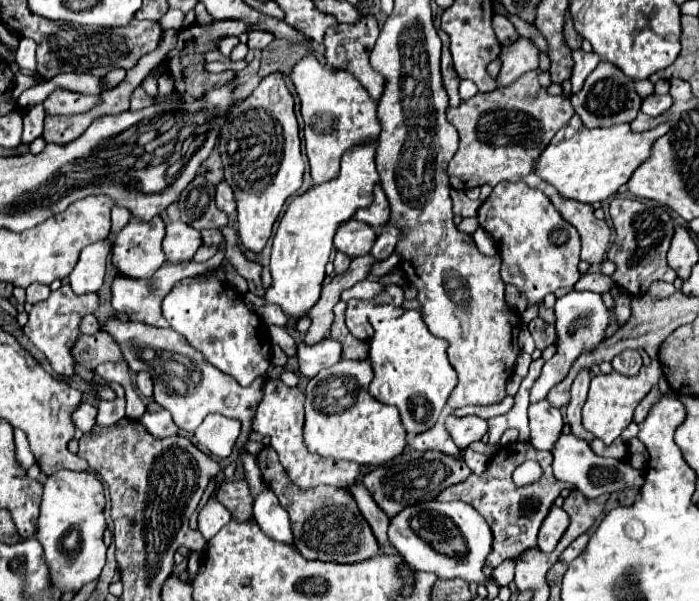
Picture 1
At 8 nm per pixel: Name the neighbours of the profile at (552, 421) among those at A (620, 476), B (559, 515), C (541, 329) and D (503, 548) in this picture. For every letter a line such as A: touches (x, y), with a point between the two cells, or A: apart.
A: touches (555, 440)
B: apart
C: apart
D: touches (537, 448)

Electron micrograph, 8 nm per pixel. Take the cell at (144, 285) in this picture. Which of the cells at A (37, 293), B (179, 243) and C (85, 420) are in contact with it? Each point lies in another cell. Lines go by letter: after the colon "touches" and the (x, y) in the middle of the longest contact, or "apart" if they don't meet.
A: apart
B: touches (179, 261)
C: apart

